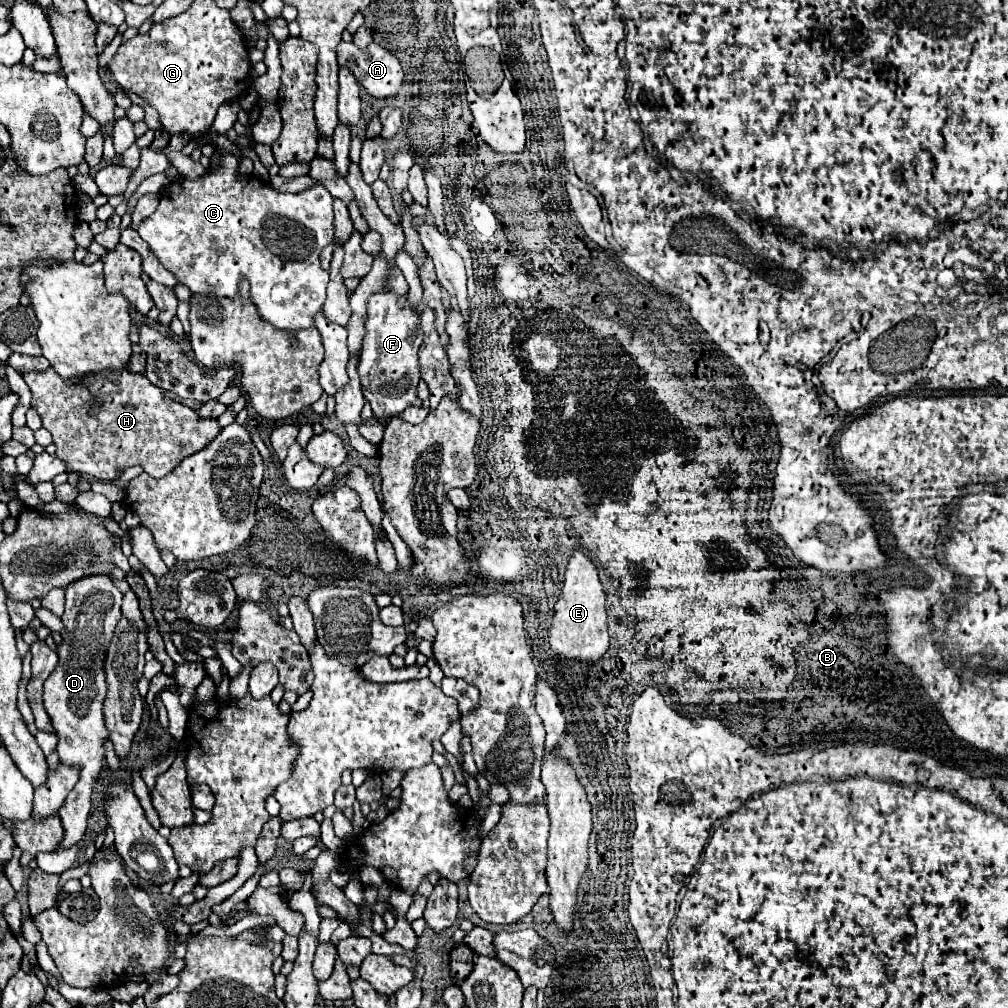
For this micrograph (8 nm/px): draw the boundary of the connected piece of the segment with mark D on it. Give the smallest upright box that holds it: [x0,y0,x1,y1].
[43,574,123,848]

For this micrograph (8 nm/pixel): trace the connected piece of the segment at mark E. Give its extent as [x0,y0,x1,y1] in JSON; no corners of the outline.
[533,552,609,664]

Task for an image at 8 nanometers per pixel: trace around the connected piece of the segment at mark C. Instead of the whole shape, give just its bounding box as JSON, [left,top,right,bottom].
[137,149,333,348]

